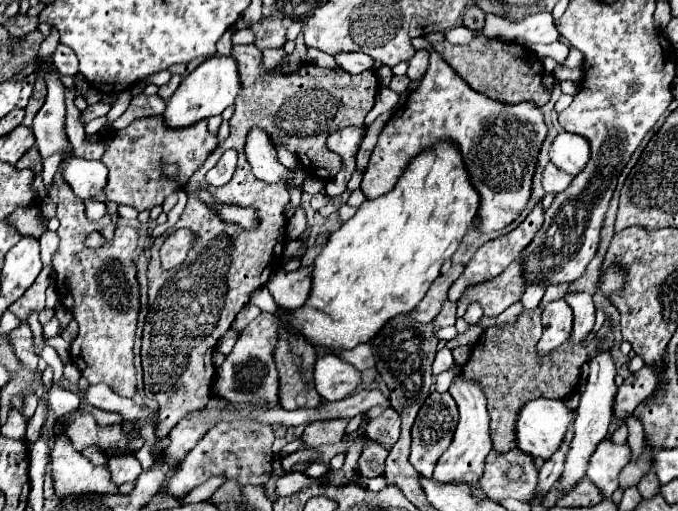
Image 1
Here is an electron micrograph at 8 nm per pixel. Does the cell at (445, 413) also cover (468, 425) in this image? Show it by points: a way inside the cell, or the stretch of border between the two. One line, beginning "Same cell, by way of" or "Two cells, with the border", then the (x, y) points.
Two cells, with the border (432, 478), (435, 465), (441, 458), (441, 455), (450, 447), (450, 442), (453, 440), (454, 432), (458, 425), (458, 407), (455, 399), (448, 392)

